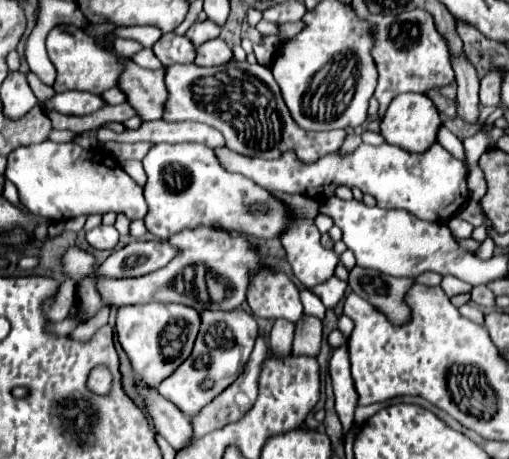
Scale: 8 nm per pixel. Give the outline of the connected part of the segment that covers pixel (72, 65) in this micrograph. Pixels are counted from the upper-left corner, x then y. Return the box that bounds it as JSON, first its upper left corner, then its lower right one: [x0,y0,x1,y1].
[47,26,119,94]

